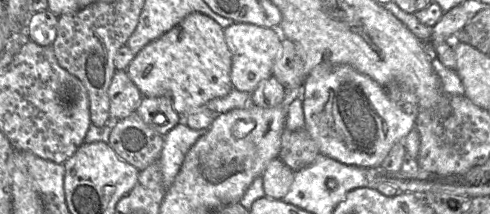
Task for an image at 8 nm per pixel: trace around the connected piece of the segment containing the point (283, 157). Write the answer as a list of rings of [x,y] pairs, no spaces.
[[[306,129],[283,131],[278,159],[293,172],[312,164],[320,154],[317,144]]]

